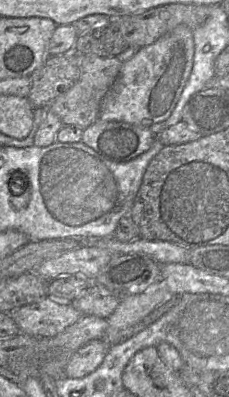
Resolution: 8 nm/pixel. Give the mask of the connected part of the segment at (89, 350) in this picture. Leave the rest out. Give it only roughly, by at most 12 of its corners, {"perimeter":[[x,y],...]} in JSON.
{"perimeter":[[95,339],[70,358],[64,377],[96,370],[111,344]]}

